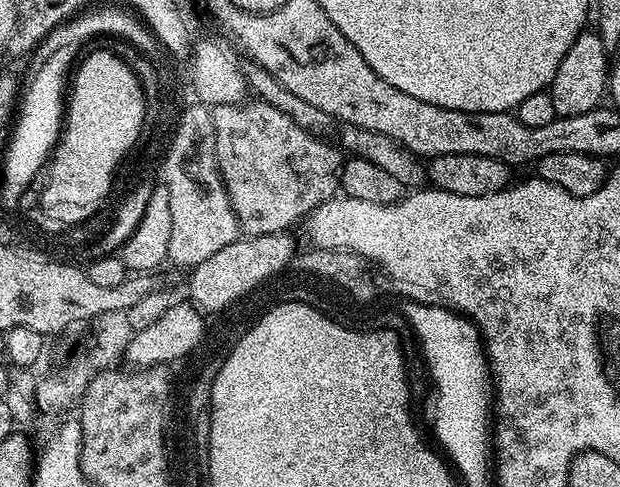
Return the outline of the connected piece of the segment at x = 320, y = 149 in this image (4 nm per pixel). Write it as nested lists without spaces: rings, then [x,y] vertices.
[[[251,99],[238,105],[214,106],[211,114],[219,174],[223,176],[231,206],[244,234],[290,230],[294,221],[302,222],[321,202],[330,201],[340,192],[344,154],[334,144],[326,145],[312,130],[299,125],[277,106],[262,99]]]

